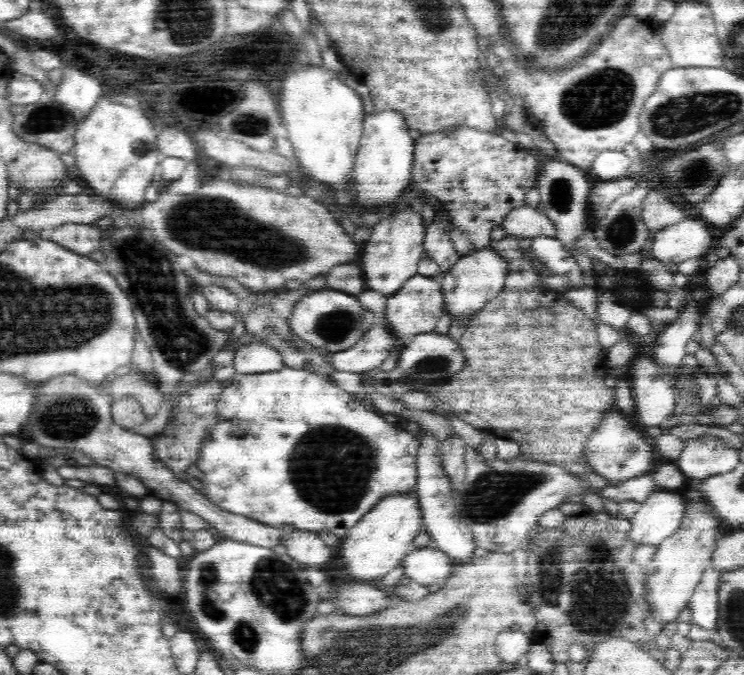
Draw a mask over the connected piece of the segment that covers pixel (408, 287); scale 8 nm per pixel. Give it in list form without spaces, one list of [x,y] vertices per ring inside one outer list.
[[[414,275],[409,278],[399,291],[395,291],[386,299],[384,319],[387,328],[400,338],[407,341],[420,333],[432,332],[444,312],[444,299],[441,283],[438,278]]]

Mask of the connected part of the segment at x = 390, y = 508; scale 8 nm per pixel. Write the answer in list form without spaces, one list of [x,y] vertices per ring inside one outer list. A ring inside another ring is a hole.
[[[390,493],[383,496],[362,520],[344,537],[342,559],[349,580],[376,584],[386,573],[393,571],[413,549],[414,538],[421,532],[423,515],[416,493]]]

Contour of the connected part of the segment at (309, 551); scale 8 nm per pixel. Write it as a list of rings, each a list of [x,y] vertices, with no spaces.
[[[296,529],[293,533],[285,535],[281,544],[286,547],[287,553],[304,566],[318,566],[324,570],[331,552],[320,534],[312,531]]]

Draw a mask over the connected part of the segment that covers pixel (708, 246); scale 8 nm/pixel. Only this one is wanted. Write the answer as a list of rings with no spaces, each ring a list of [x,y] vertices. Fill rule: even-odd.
[[[692,213],[676,224],[659,229],[653,235],[653,257],[663,263],[677,264],[688,258],[706,255],[714,247],[718,233]]]

